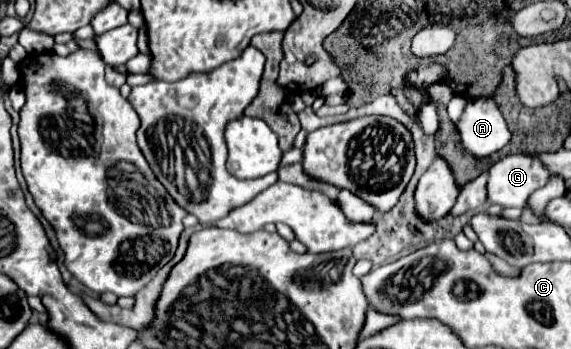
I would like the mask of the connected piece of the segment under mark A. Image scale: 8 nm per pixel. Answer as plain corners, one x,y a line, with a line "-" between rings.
493,98
469,100
457,124
457,130
461,134
461,144
475,158
491,156
509,144
512,137

